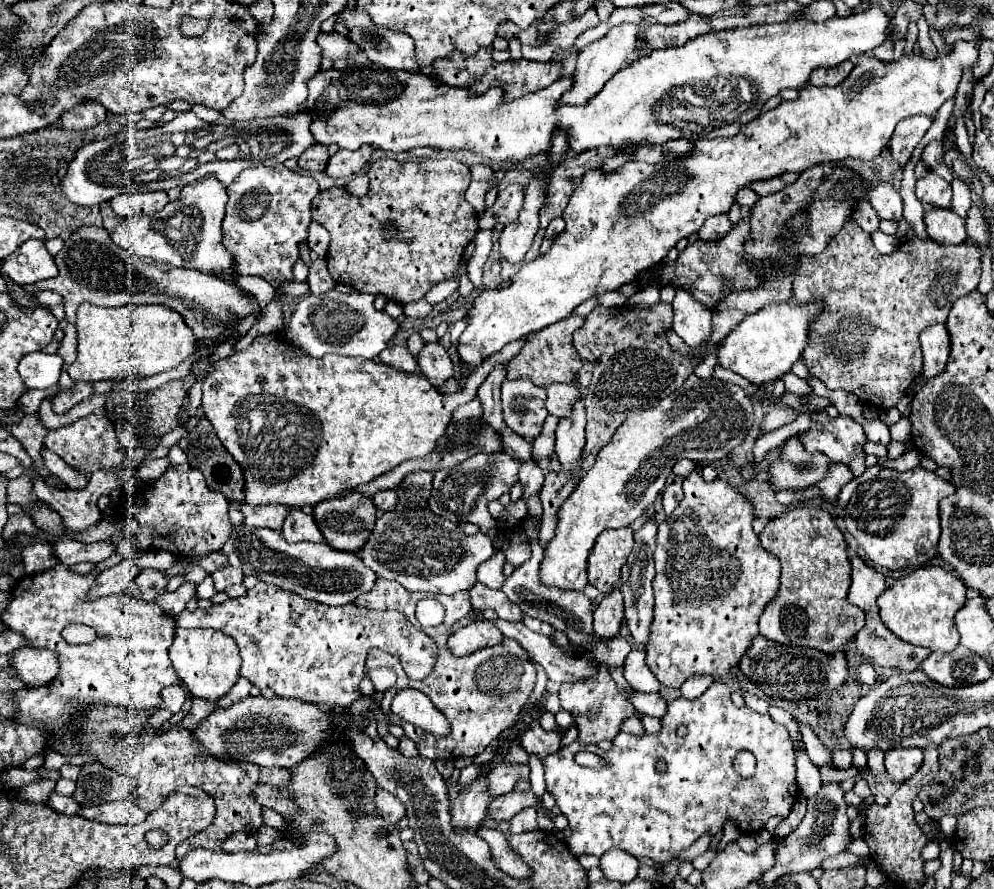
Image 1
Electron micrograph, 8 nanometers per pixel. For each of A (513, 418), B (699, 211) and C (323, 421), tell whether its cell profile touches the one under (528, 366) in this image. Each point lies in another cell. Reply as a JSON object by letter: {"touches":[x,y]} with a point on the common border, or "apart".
{"A":{"touches":[528,379]},"B":{"touches":[549,325]},"C":{"touches":[519,351]}}

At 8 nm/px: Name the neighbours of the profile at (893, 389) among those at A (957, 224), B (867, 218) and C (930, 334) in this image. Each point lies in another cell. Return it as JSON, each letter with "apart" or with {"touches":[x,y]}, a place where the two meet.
{"A":{"touches":[946,244]},"B":{"touches":[861,227]},"C":{"touches":[920,344]}}

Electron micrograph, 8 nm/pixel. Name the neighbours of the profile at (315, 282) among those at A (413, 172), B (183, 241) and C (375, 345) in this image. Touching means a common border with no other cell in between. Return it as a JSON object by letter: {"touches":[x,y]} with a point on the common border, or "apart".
{"A":{"touches":[329,271]},"B":"apart","C":{"touches":[322,292]}}

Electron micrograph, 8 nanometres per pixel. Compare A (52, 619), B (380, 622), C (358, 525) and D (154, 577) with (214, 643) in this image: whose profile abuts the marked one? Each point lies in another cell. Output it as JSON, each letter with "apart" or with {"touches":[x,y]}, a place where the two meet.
{"A":{"touches":[169,655]},"B":{"touches":[222,633]},"C":"apart","D":"apart"}

